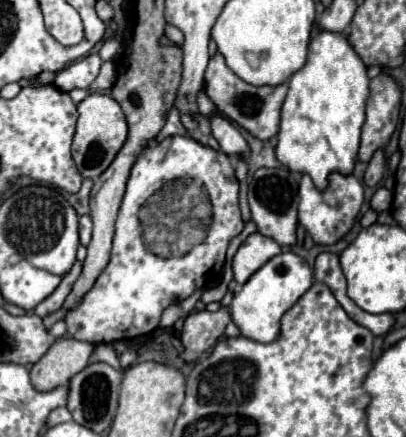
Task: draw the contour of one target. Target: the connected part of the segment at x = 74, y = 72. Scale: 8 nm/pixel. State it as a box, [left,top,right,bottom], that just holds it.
[54,55,102,91]

